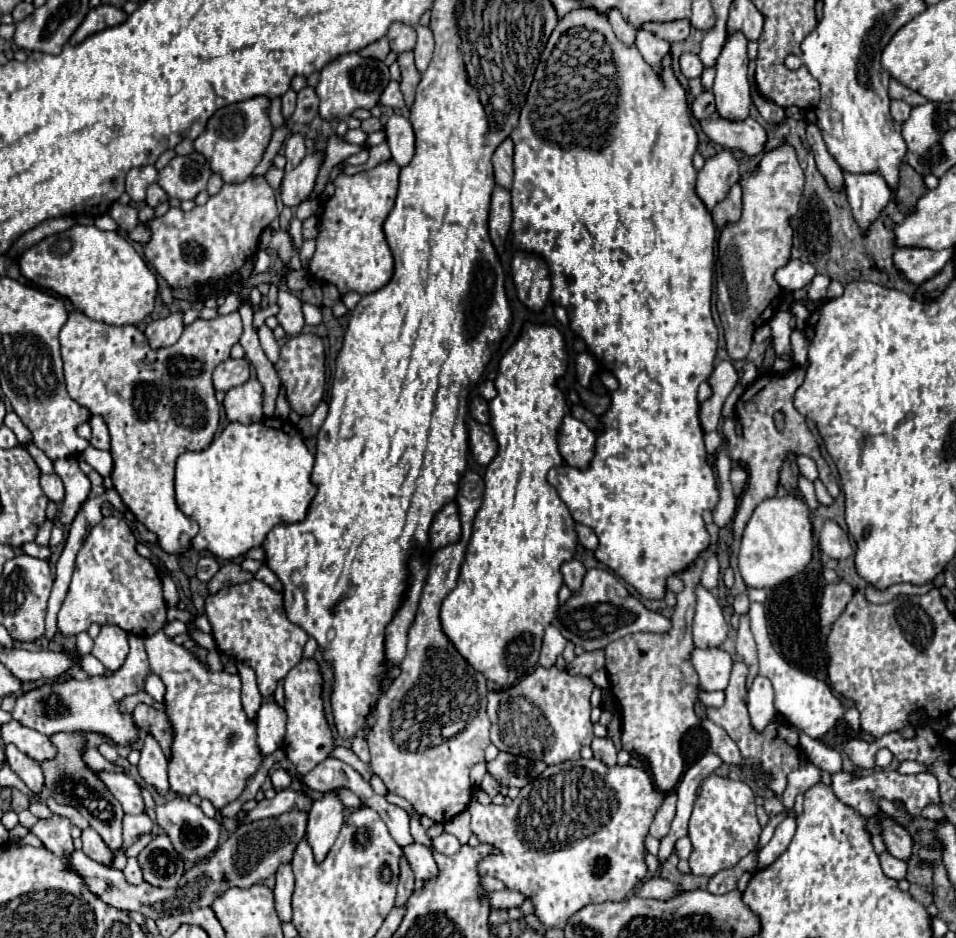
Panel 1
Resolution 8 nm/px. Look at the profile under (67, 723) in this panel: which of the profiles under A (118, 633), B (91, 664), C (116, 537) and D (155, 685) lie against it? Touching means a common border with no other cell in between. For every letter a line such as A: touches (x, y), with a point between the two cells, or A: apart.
A: touches (126, 656)
B: touches (99, 675)
C: touches (137, 635)
D: touches (143, 680)

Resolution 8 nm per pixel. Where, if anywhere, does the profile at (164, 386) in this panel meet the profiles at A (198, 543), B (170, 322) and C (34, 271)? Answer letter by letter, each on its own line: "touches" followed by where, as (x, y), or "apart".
A: touches (174, 492)
B: touches (161, 346)
C: touches (105, 321)

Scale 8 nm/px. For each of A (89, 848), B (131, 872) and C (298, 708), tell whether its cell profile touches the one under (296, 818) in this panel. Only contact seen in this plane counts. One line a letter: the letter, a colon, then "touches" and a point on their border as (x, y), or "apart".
A: touches (95, 861)
B: touches (129, 881)
C: apart

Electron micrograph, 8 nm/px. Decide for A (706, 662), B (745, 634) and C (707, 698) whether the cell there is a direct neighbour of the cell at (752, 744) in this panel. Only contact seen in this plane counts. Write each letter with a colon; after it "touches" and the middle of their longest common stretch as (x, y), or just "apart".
A: touches (729, 675)
B: touches (748, 672)
C: touches (721, 703)

